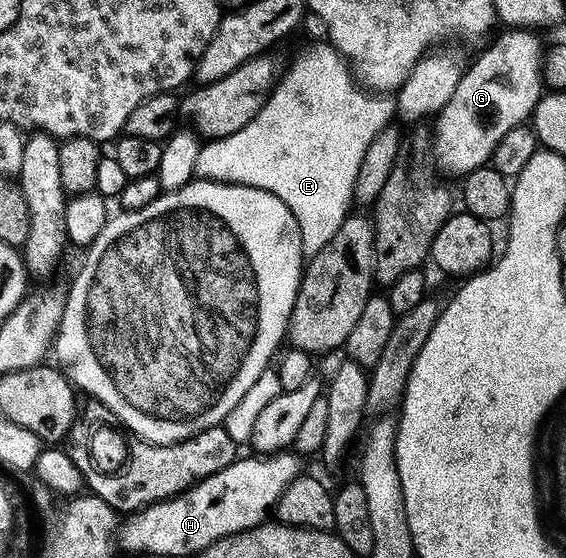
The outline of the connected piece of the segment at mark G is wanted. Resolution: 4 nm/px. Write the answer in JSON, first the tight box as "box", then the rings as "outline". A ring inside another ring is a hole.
{"box":[432,29,545,176],"outline":[[[504,29],[504,32],[464,68],[464,75],[454,89],[454,97],[435,116],[432,157],[445,176],[469,175],[491,160],[494,149],[510,129],[529,122],[545,90],[540,66],[545,48],[532,29]],[[448,174],[448,175],[447,175]]]}

